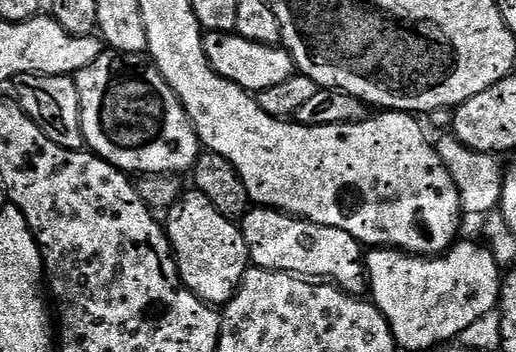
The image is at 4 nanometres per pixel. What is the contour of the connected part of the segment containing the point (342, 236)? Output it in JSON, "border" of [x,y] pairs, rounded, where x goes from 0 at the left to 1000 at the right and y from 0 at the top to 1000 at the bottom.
{"border":[[[486,585],[465,625],[483,744],[521,770],[554,770],[603,798],[645,804],[676,838],[707,841],[713,784],[705,744],[705,702],[682,662],[636,639],[612,639],[601,622],[578,622],[529,599],[523,588]]]}

